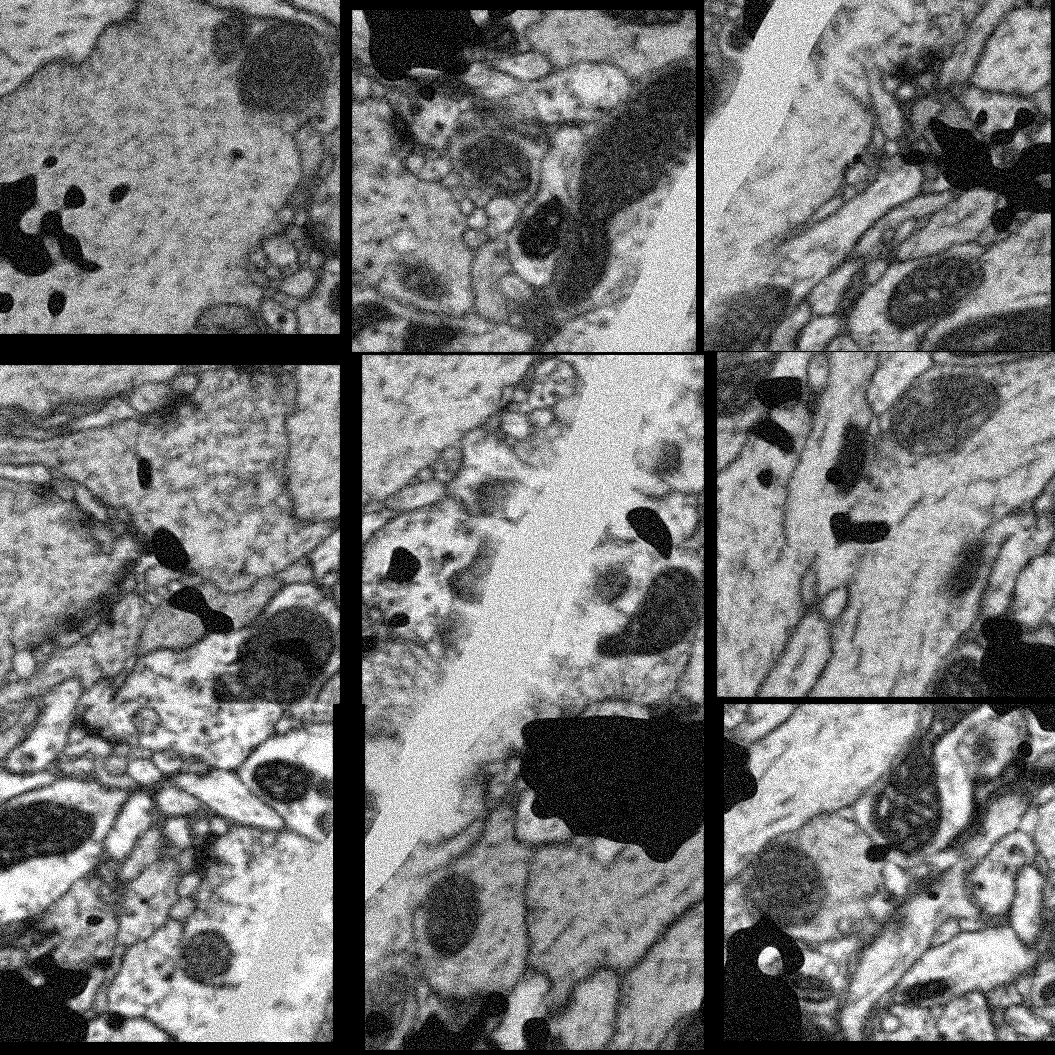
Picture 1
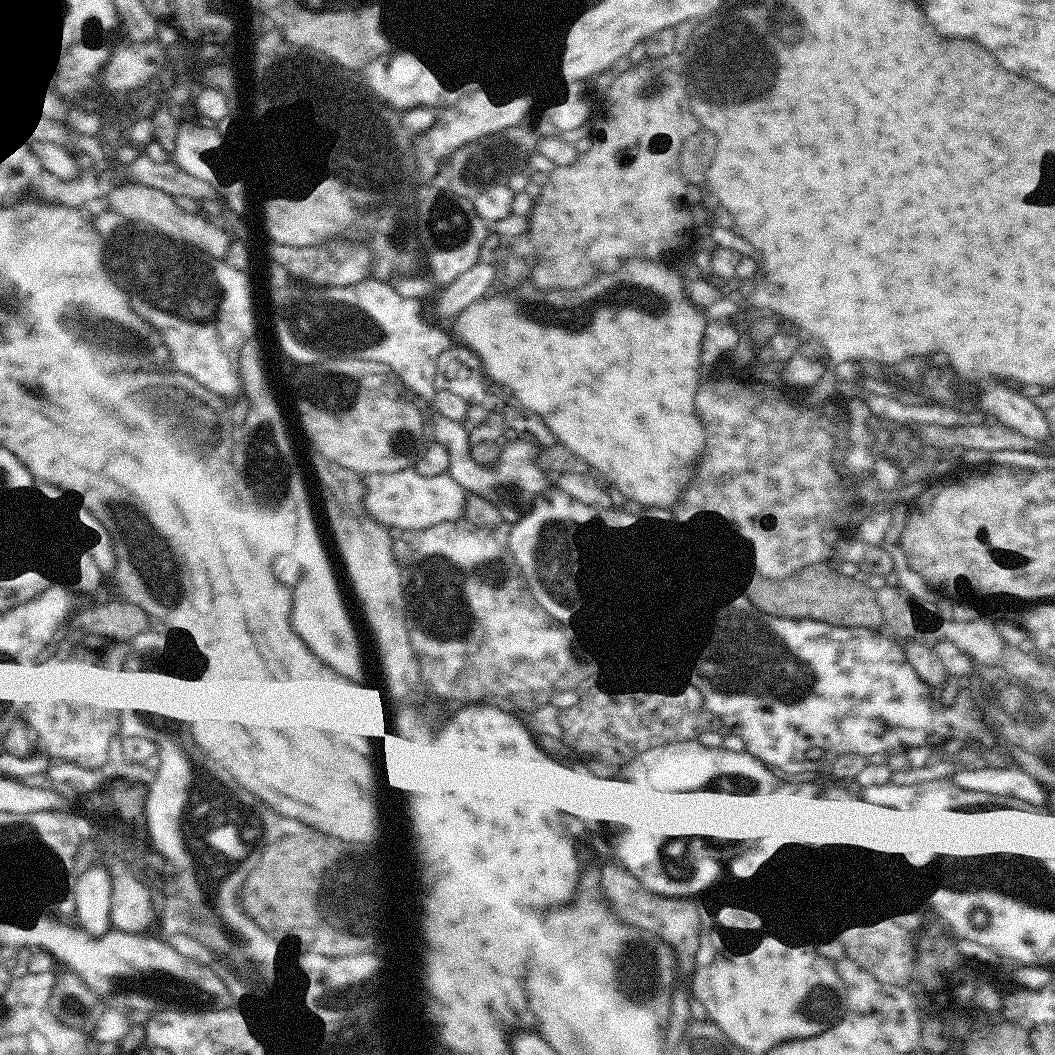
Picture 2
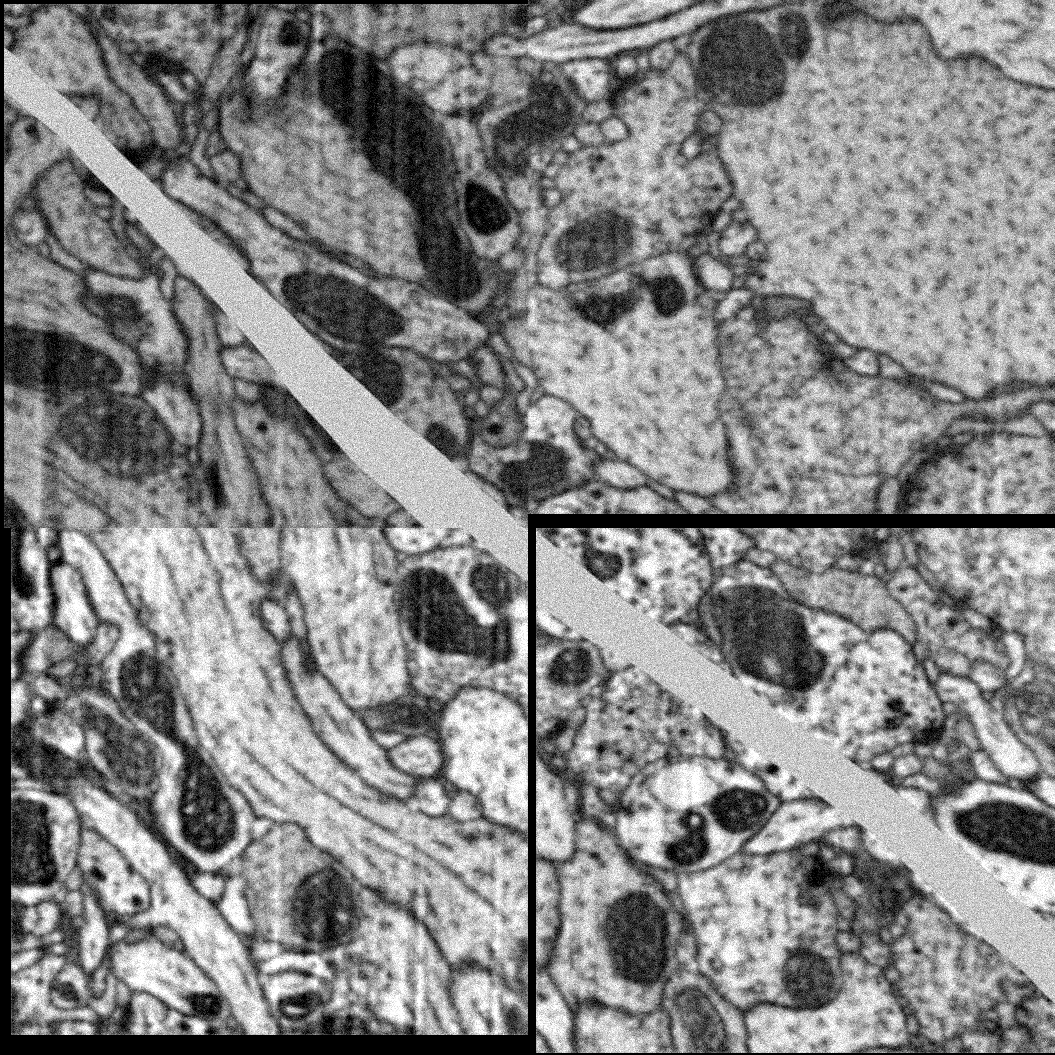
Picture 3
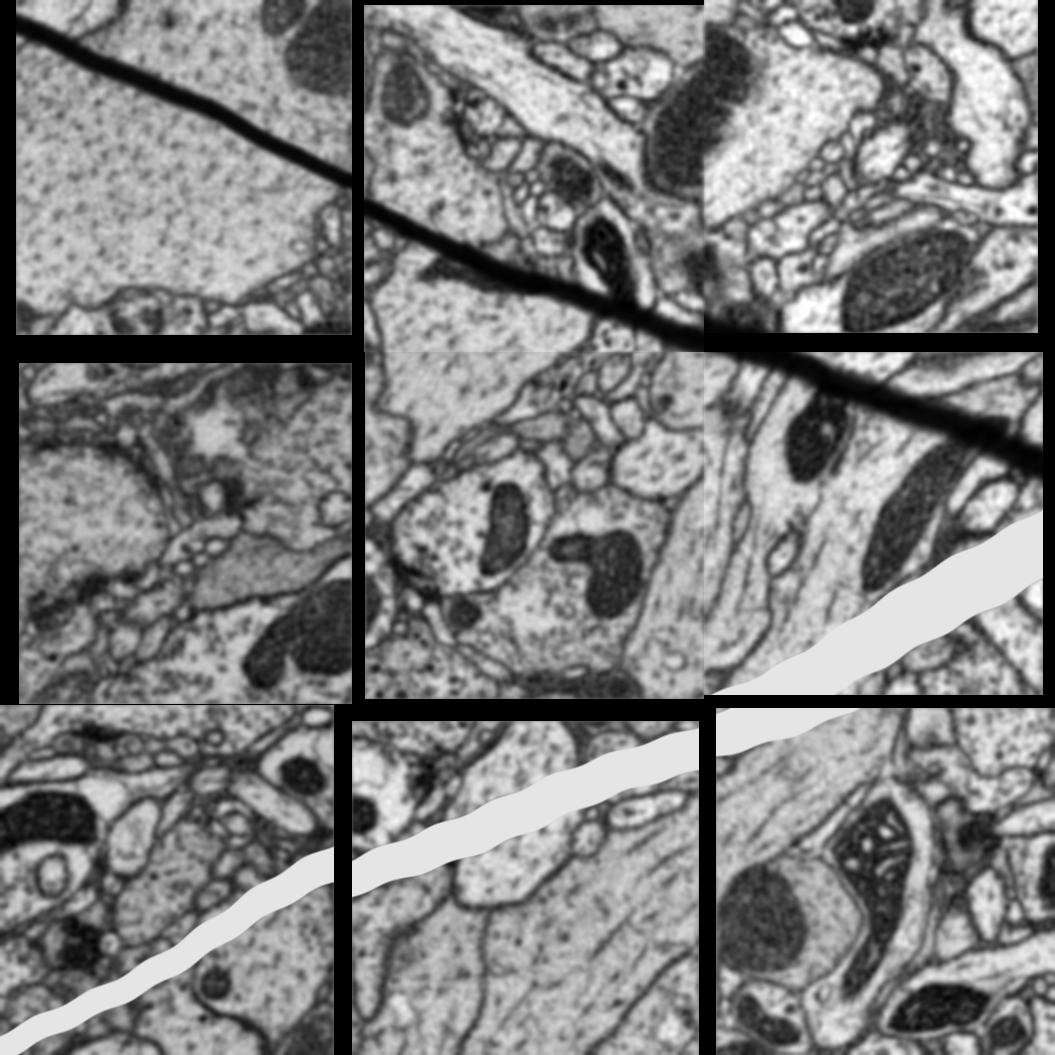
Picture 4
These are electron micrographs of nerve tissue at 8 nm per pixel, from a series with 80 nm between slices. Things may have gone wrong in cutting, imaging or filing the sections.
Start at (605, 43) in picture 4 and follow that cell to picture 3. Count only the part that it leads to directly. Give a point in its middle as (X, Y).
(500, 45)

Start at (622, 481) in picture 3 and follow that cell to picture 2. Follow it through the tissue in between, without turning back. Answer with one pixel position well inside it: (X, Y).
(583, 489)

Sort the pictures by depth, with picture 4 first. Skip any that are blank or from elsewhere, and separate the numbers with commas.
4, 2, 1, 3

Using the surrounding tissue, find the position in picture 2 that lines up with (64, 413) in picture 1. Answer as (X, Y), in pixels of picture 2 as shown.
(942, 395)

